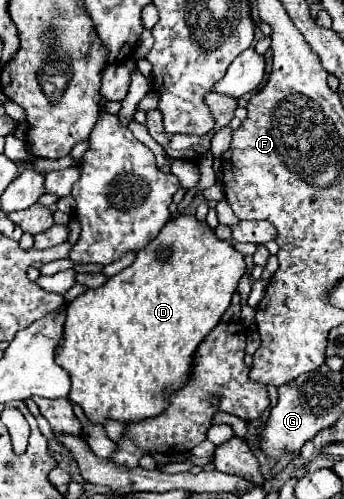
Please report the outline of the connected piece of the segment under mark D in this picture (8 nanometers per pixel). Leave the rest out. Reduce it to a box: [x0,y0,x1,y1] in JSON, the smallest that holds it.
[55,215,243,423]

